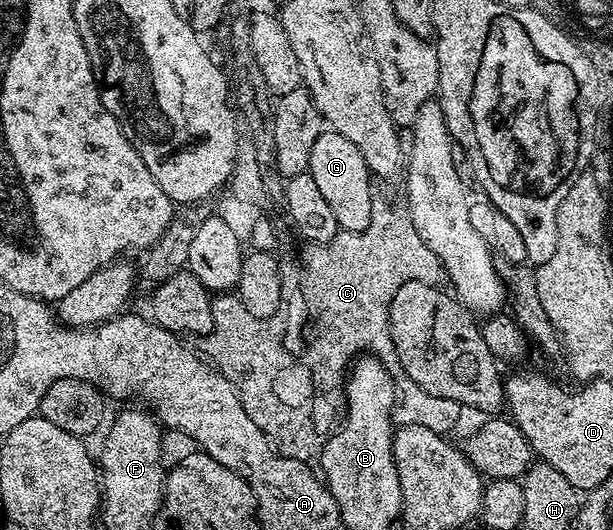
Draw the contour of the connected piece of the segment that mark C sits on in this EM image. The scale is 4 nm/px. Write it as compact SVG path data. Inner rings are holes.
M376 195L373 219L369 219L365 231L340 231L329 243L312 244L303 257L303 265L284 260L281 268L285 304L269 319L259 321L247 314L234 292L212 296L213 329L206 338L211 348L210 360L214 368L235 385L249 419L261 427L263 434L271 438L275 448L286 457L311 463L321 456L328 434L336 428L344 412L345 382L356 358L370 355L388 367L396 364L395 344L391 338L393 295L410 281L439 285L444 280L443 264L429 251L421 235L417 235L410 216L399 209L394 209L382 195Z

